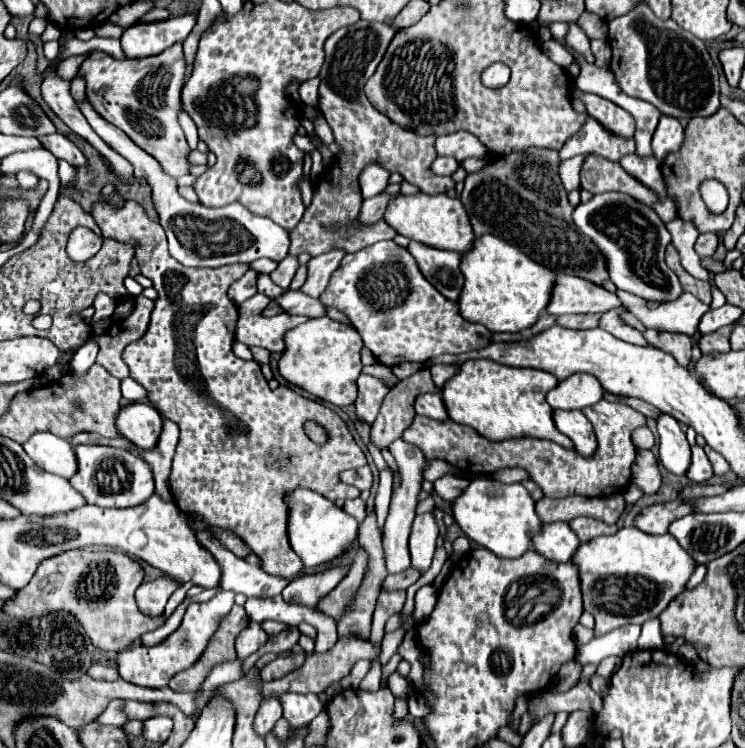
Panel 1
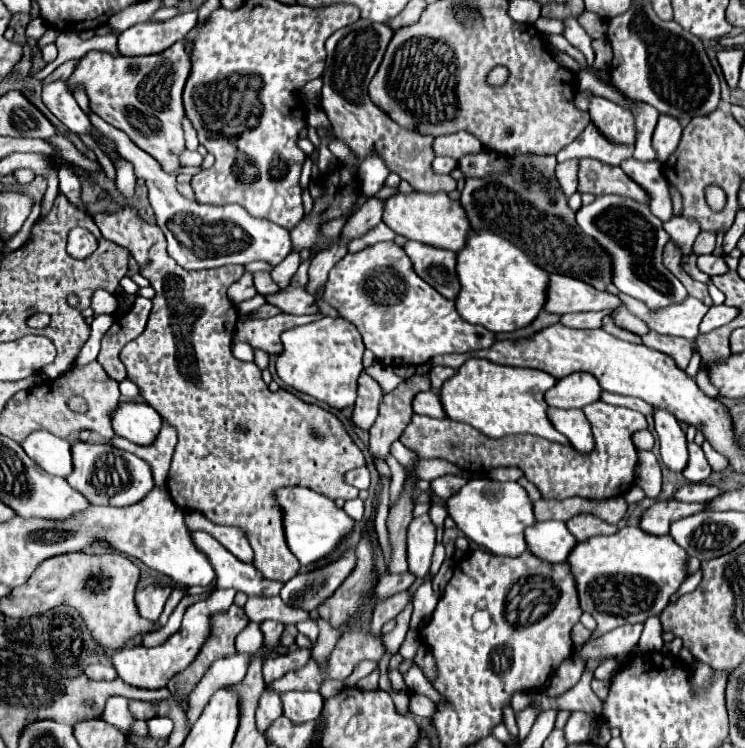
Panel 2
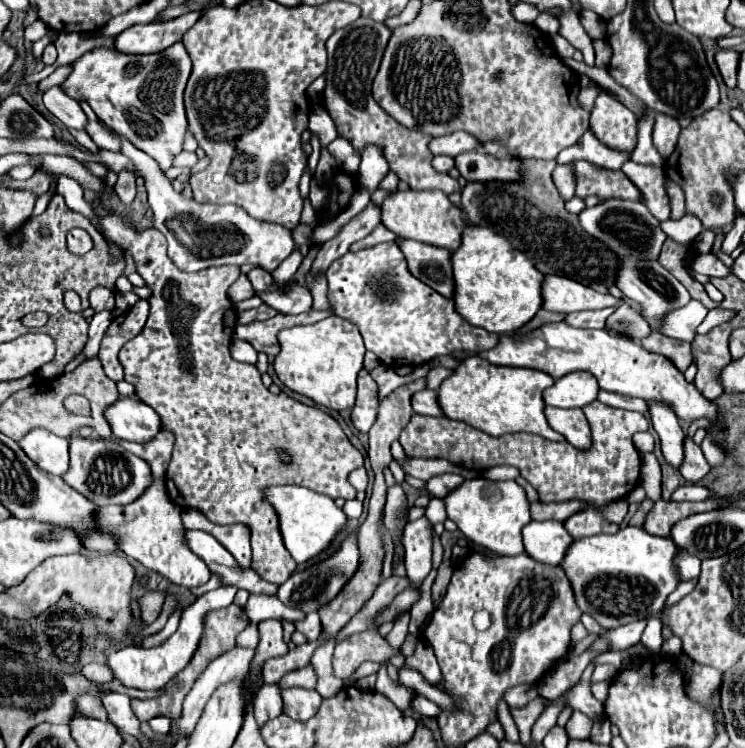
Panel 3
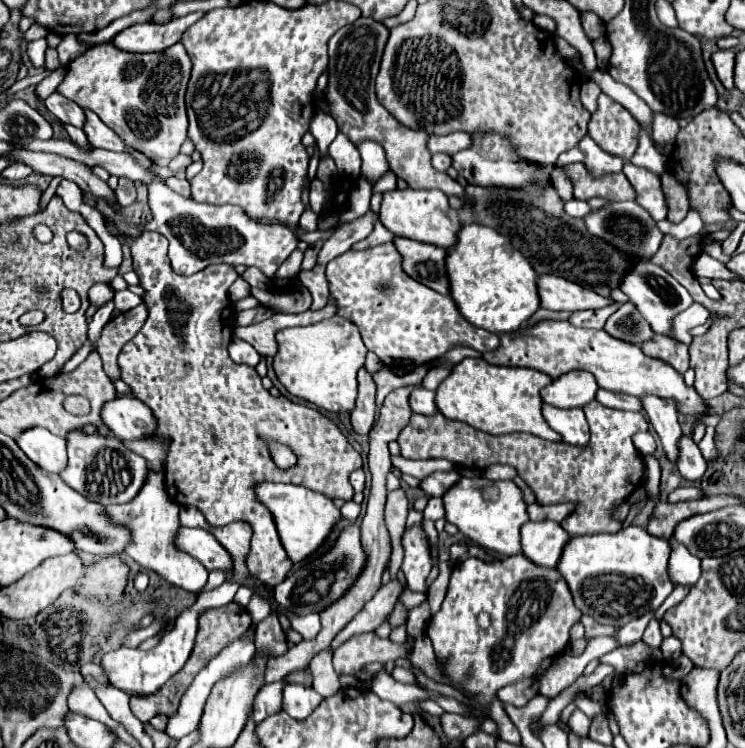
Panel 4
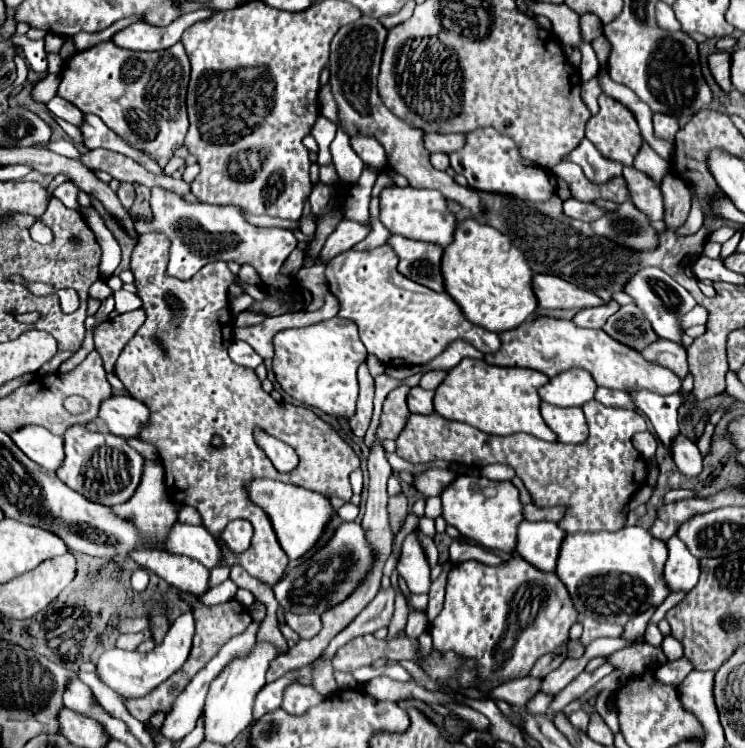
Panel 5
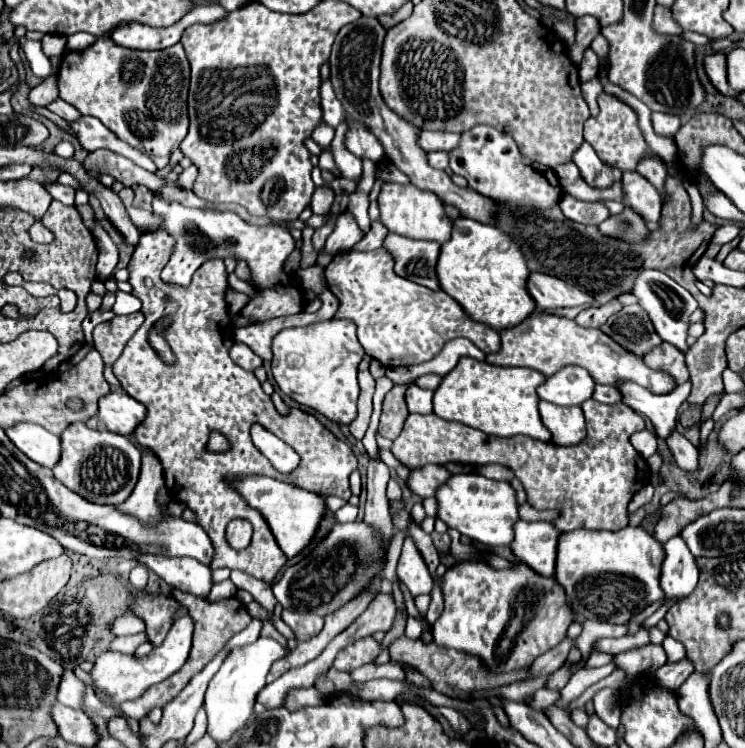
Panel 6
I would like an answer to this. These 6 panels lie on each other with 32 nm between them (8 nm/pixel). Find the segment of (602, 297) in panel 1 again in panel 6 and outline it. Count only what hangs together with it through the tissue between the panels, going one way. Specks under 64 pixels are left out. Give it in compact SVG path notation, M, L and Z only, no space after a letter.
M530 272L528 294L536 302L536 308L540 310L592 304L592 296L588 296L586 292L580 292L576 286L570 286L556 276L540 272Z

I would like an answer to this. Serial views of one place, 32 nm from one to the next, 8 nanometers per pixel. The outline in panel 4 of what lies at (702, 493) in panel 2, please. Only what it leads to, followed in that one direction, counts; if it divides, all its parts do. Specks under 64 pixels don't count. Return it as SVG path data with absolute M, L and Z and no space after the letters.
M681 486L668 495L668 502L697 500L703 498L702 491L695 486Z

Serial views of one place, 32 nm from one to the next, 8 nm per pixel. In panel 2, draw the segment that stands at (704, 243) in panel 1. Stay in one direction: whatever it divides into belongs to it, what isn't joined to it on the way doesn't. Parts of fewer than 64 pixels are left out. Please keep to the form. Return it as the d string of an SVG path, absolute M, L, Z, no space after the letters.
M700 232L696 242L694 242L694 254L712 254L714 244L716 244L714 232Z

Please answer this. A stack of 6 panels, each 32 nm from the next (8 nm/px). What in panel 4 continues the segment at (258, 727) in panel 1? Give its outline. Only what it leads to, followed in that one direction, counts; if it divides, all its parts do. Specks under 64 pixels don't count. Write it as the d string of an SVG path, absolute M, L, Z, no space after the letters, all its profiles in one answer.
M286 678L280 682L272 682L272 684L264 684L260 688L260 692L256 694L254 700L254 722L262 722L266 716L280 712L280 704L282 704L282 690L286 686Z

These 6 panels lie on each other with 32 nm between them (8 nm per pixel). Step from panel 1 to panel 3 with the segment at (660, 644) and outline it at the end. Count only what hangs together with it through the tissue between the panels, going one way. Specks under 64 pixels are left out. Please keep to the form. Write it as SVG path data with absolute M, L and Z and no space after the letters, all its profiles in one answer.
M652 616L652 618L648 620L648 626L646 626L646 630L644 630L644 634L642 634L642 640L640 640L640 642L642 642L648 650L652 650L652 652L658 652L660 646L662 646L662 634L660 634L660 630L662 630L660 618L658 618L658 616Z

